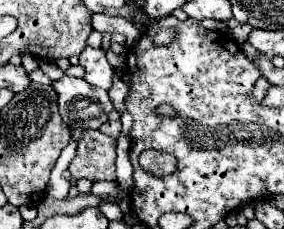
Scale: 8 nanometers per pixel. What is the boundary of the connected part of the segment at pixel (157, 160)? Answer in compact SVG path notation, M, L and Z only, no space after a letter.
M144 150L140 154L140 166L152 174L166 176L176 170L176 158L160 150Z

